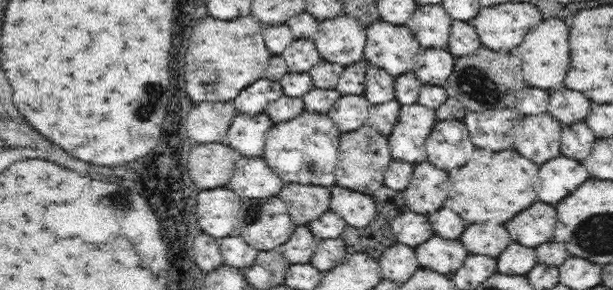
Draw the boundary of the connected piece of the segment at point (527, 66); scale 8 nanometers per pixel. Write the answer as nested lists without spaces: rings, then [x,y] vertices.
[[[546,19],[544,23],[536,25],[530,33],[524,37],[524,41],[518,45],[515,53],[521,61],[523,78],[529,86],[540,87],[540,89],[558,89],[564,83],[564,77],[570,67],[570,47],[568,47],[568,27],[562,19]]]

